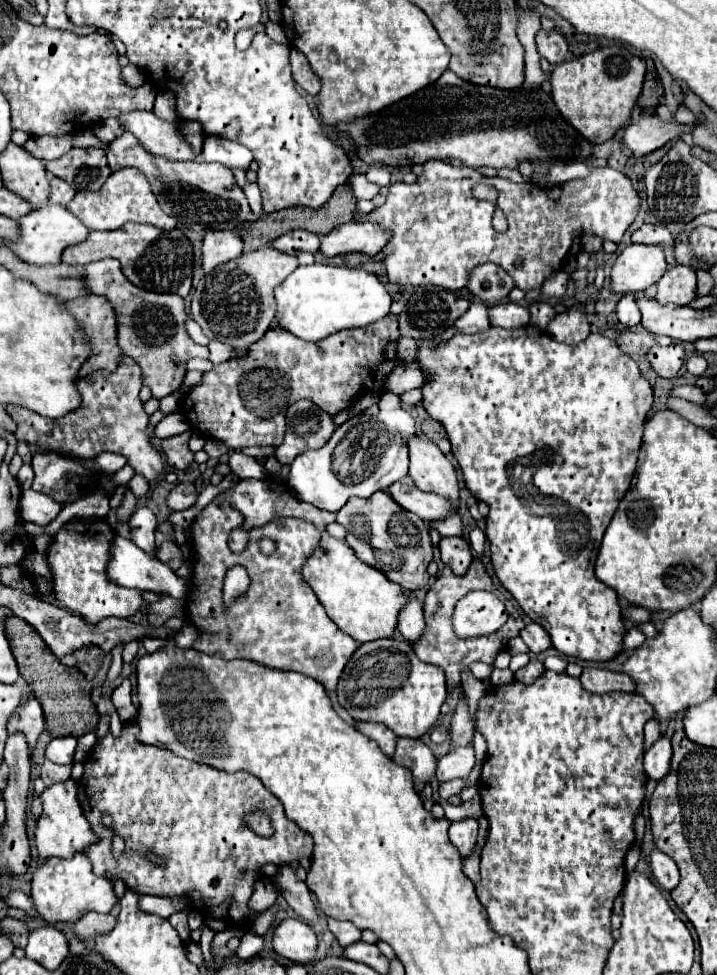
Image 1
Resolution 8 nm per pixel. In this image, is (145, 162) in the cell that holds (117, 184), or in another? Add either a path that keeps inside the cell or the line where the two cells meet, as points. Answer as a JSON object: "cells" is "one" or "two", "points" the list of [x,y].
{"cells":"two","points":[[112,172],[128,167],[136,168],[146,178],[146,182],[151,185],[152,191],[155,193],[157,202],[163,209],[163,212],[168,214]]}

